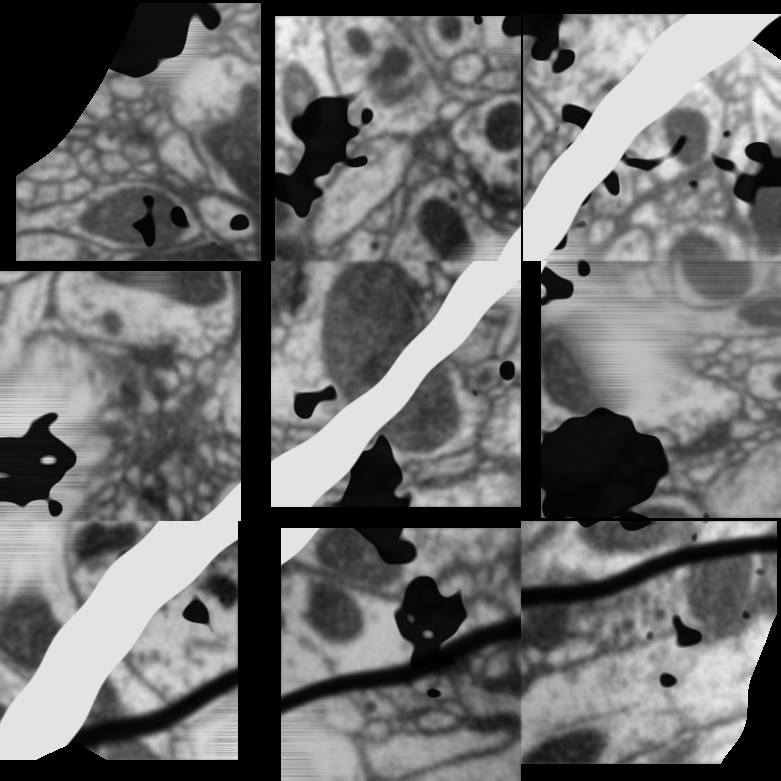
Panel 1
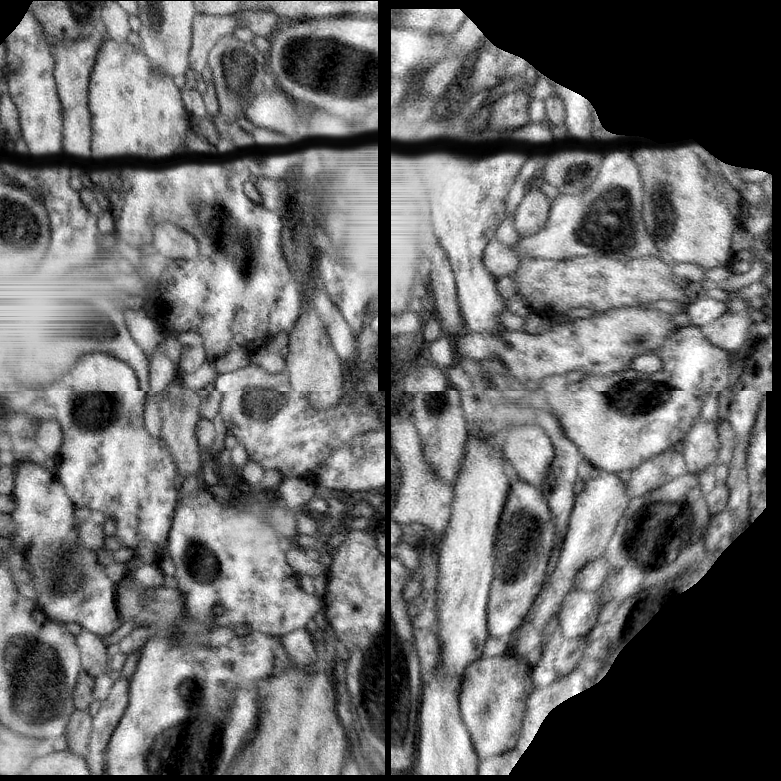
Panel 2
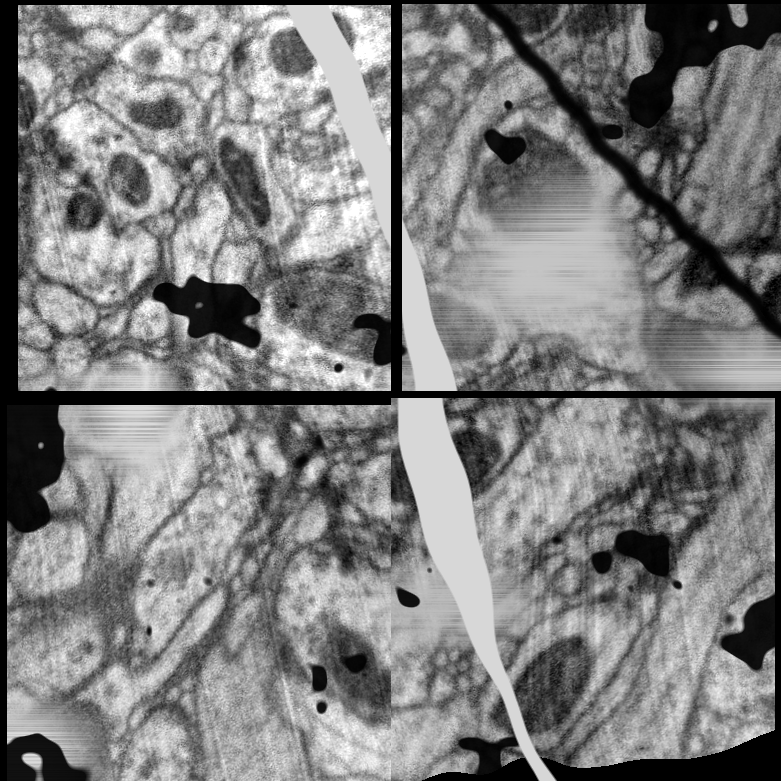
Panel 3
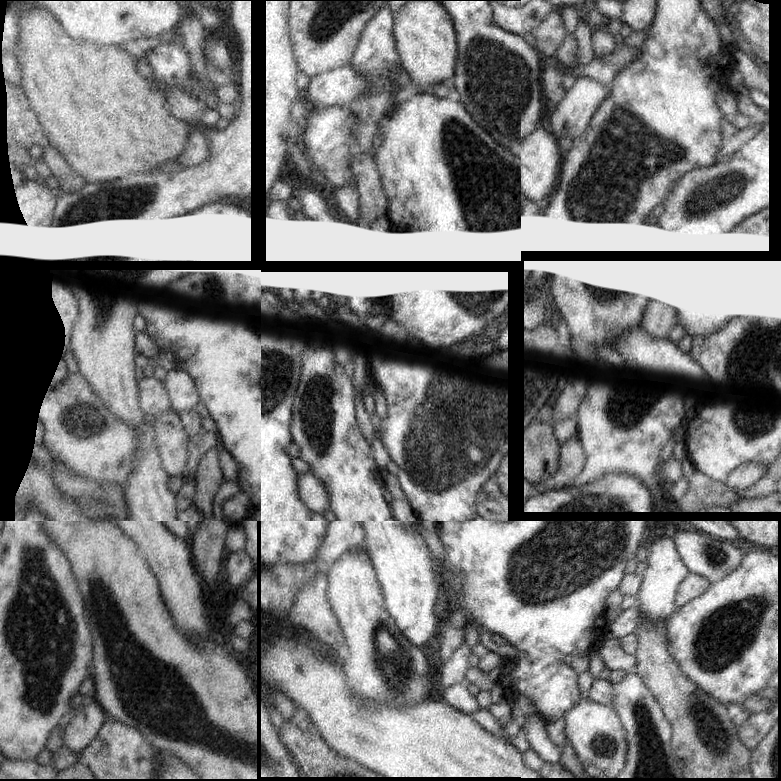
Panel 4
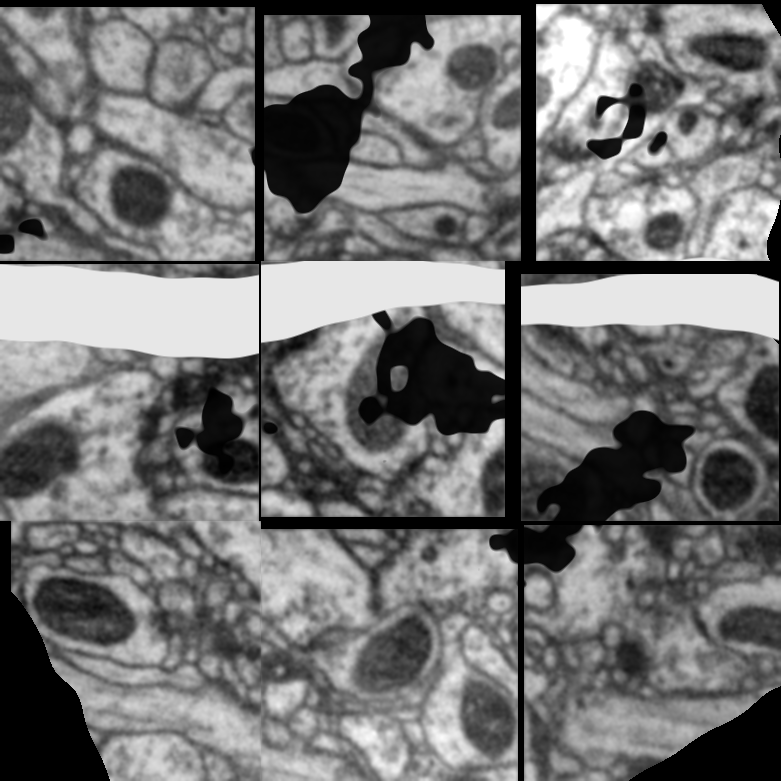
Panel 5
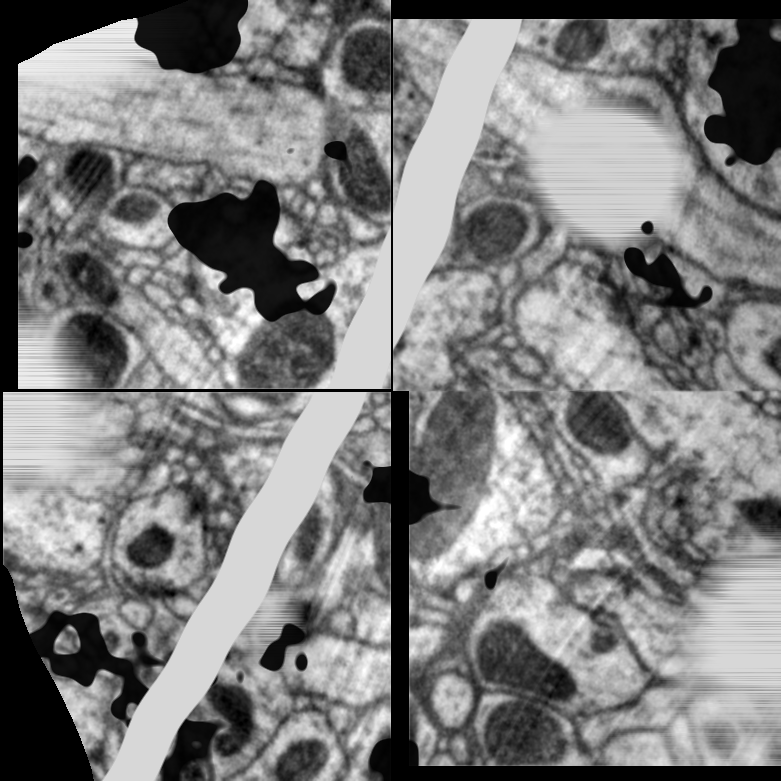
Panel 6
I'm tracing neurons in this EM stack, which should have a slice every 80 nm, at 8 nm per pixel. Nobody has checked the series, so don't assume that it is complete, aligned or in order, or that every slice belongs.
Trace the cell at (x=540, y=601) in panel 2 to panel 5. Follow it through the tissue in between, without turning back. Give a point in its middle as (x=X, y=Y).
(x=317, y=80)

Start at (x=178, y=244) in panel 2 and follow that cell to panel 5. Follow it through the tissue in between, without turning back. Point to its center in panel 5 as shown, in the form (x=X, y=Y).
(x=538, y=591)

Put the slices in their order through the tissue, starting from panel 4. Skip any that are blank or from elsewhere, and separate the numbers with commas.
4, 1, 6, 3, 5, 2

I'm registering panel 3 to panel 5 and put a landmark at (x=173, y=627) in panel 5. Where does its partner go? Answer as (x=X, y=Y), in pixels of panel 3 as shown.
(x=611, y=588)

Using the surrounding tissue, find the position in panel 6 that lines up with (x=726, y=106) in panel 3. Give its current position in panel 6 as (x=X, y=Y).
(x=180, y=139)

